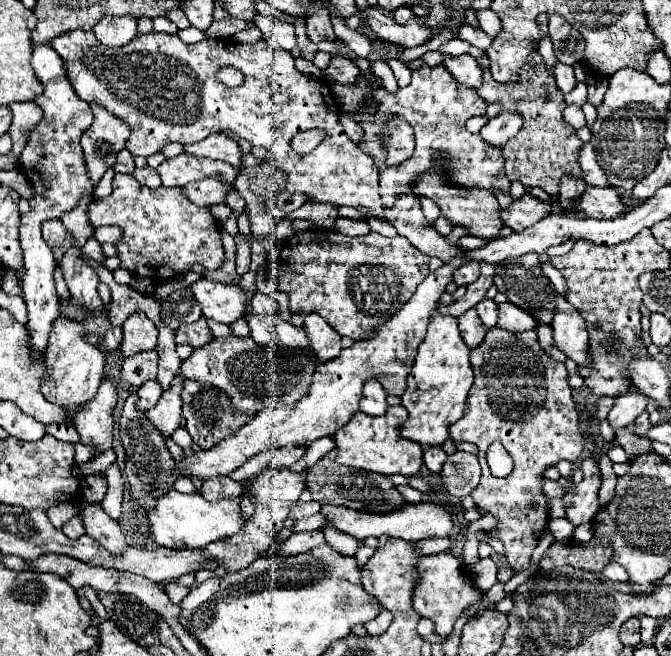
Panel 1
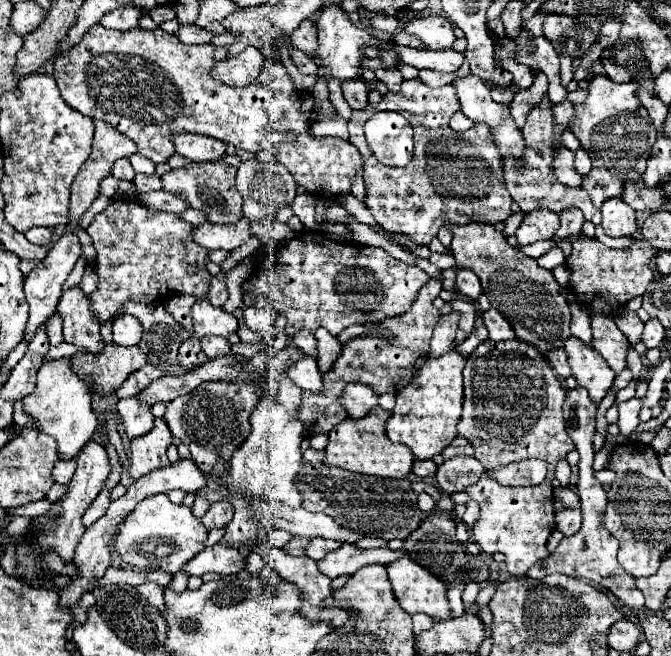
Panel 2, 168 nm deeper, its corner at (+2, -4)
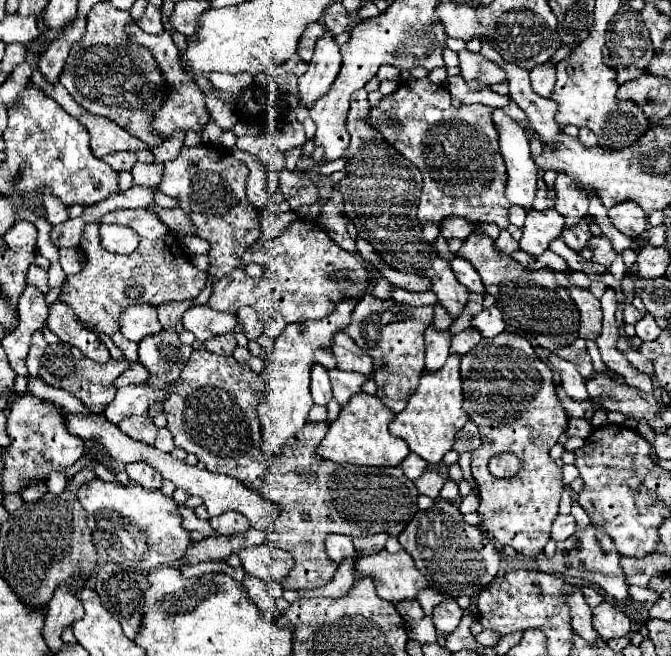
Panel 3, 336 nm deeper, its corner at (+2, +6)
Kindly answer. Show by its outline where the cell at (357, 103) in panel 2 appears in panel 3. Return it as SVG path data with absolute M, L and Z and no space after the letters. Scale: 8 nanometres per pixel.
M359 89L357 93L353 93L347 117L351 143L345 149L345 177L339 181L345 213L355 223L357 233L367 239L377 253L385 255L385 261L391 263L393 269L401 273L421 271L423 277L431 279L439 305L443 305L449 315L457 319L467 305L469 291L453 277L449 263L437 257L433 245L427 243L421 235L423 231L415 219L415 209L421 195L421 173L413 163L401 157L393 147L389 147L385 139L365 121L369 109L371 105L367 99L367 91Z

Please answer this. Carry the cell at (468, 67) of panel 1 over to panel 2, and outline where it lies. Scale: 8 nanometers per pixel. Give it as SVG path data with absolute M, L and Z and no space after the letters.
M467 75L463 79L457 79L455 81L455 91L459 95L459 101L461 101L461 111L475 123L485 123L489 127L489 133L491 133L491 139L493 143L497 145L499 153L503 159L513 159L517 161L517 167L521 167L521 161L523 161L523 149L525 149L525 139L521 135L521 129L515 125L511 113L509 113L509 107L507 105L501 105L501 103L495 103L491 99L491 91L481 83L481 79L473 79L473 75Z

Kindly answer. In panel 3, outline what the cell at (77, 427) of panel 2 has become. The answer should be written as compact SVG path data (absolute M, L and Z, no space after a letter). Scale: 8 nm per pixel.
M31 391L17 397L7 415L7 435L11 439L9 449L3 455L3 491L19 493L27 487L27 479L47 479L51 469L67 469L85 453L81 437L73 437L65 425L63 407L33 395Z

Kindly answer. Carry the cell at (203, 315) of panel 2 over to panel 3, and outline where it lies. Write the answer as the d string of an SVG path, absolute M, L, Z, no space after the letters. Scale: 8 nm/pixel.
M209 305L189 307L181 321L183 321L185 331L191 331L197 341L207 341L213 335L231 333L237 325L235 315L213 311Z

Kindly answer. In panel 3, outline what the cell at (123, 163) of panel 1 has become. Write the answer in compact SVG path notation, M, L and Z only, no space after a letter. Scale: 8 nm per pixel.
M115 151L115 153L105 155L103 161L115 171L131 171L131 167L135 165L135 153L131 153L131 151Z

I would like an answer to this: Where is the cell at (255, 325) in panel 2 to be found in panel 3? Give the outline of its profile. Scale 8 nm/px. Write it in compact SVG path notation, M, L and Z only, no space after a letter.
M243 305L239 311L237 311L237 319L243 323L243 333L249 337L249 339L257 339L263 331L263 321L261 321L261 315L257 309L253 309L253 305Z

